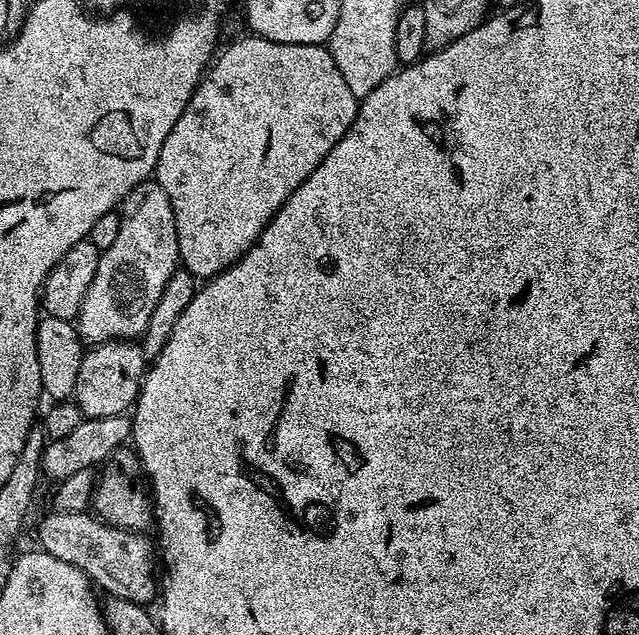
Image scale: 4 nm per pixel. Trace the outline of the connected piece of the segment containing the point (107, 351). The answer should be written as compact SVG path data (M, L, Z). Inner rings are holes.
M111 340L88 348L78 367L72 398L86 419L101 419L126 414L139 398L147 360L140 344L128 340Z

